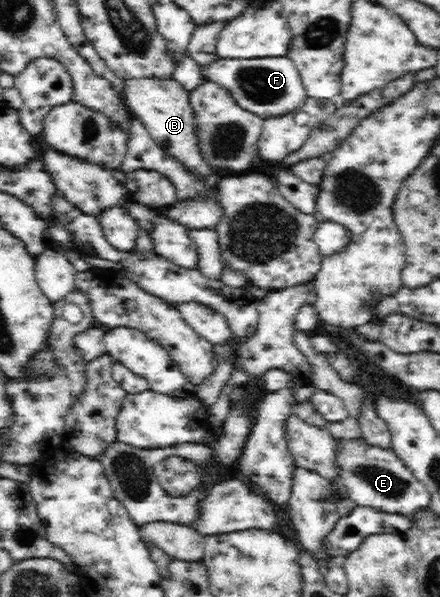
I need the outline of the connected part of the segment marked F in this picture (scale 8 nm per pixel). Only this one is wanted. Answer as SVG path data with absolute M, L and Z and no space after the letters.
M288 57L258 58L255 60L216 59L214 63L201 67L202 79L214 81L226 86L236 103L250 113L260 117L276 117L294 112L304 105L308 97L300 72L295 68L294 62Z

